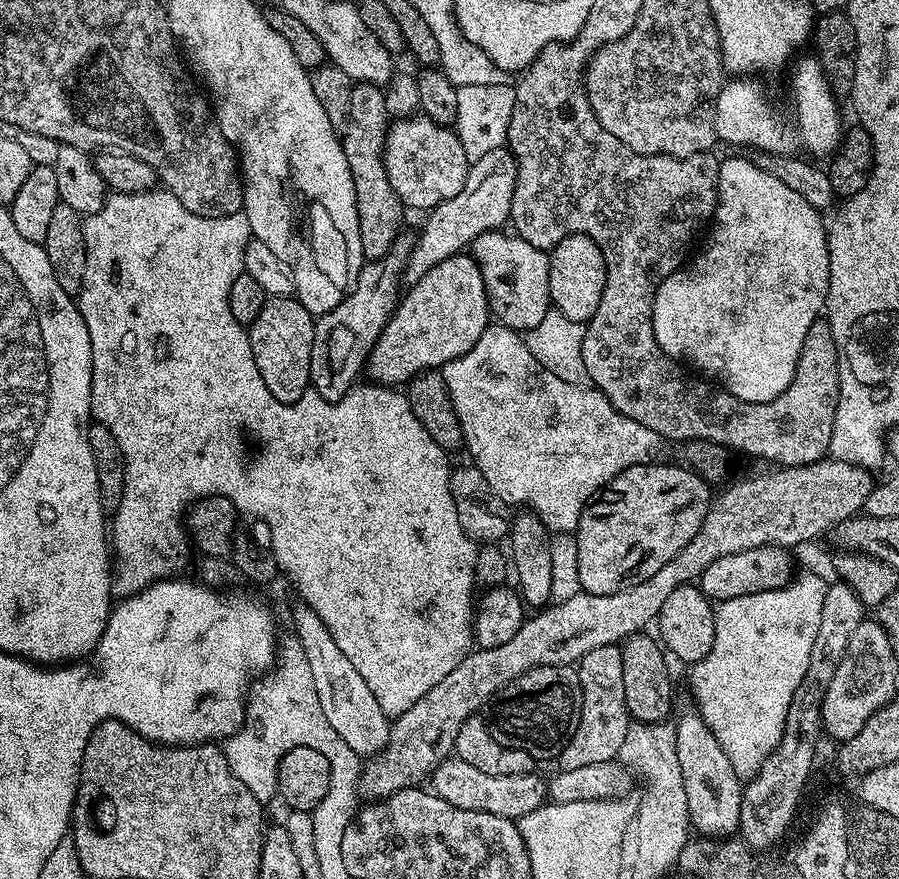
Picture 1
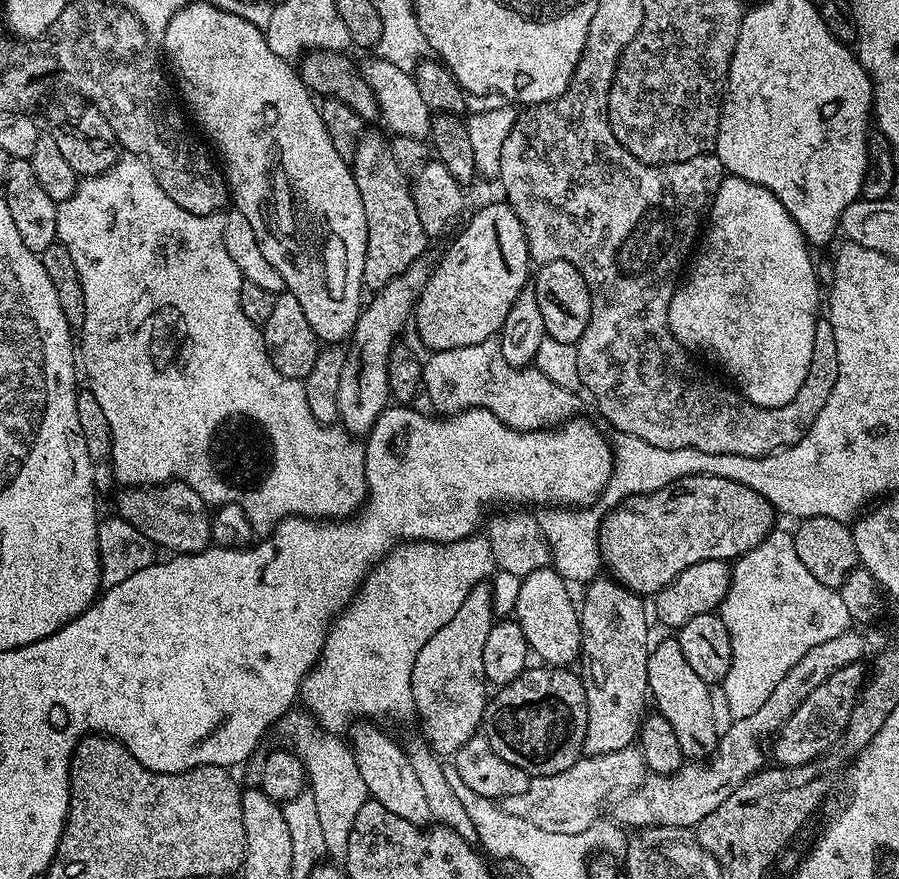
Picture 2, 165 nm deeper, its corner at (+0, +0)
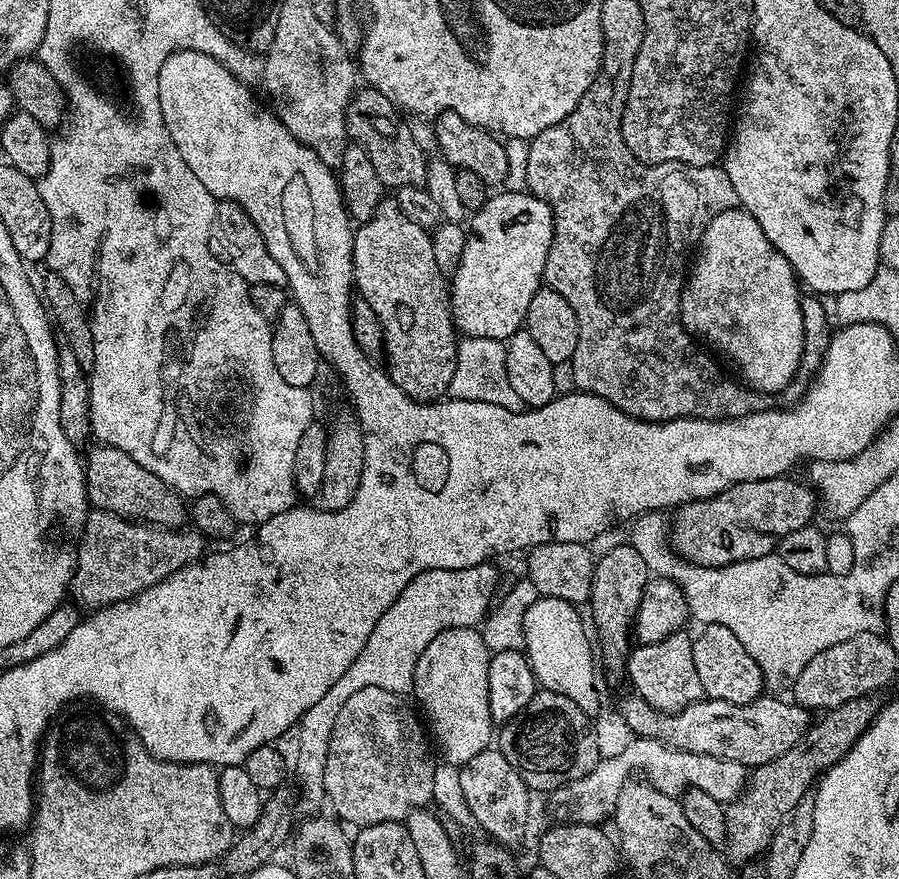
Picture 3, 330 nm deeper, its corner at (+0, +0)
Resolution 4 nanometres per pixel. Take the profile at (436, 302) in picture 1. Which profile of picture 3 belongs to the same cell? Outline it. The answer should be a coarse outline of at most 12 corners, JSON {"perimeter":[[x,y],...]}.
{"perimeter":[[500,191],[450,278],[457,333],[507,342],[542,286],[552,211]]}

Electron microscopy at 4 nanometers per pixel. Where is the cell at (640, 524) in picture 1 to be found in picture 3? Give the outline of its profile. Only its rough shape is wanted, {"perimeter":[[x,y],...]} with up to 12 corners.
{"perimeter":[[785,474],[674,512],[677,557],[717,568],[773,555],[818,508]]}

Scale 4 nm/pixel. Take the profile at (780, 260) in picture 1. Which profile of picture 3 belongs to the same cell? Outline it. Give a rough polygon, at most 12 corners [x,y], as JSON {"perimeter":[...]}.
{"perimeter":[[743,208],[708,223],[680,321],[745,385],[795,381],[802,288]]}

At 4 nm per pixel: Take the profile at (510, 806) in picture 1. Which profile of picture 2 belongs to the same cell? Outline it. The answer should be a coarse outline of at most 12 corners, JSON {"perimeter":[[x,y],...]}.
{"perimeter":[[639,747],[584,754],[531,777],[502,811],[580,834],[619,788],[645,778]]}

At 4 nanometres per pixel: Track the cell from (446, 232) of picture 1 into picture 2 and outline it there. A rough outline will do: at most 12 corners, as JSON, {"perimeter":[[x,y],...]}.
{"perimeter":[[415,260],[361,307],[336,415],[367,437],[390,404],[392,347],[433,265]]}

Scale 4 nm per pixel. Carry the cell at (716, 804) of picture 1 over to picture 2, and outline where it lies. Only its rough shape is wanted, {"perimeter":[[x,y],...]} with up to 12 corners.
{"perimeter":[[679,639],[653,643],[648,691],[685,758],[718,748],[713,689]]}

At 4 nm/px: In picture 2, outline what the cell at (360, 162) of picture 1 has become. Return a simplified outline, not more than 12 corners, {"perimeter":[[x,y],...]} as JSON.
{"perimeter":[[365,131],[350,162],[366,210],[363,287],[430,244],[392,141]]}

